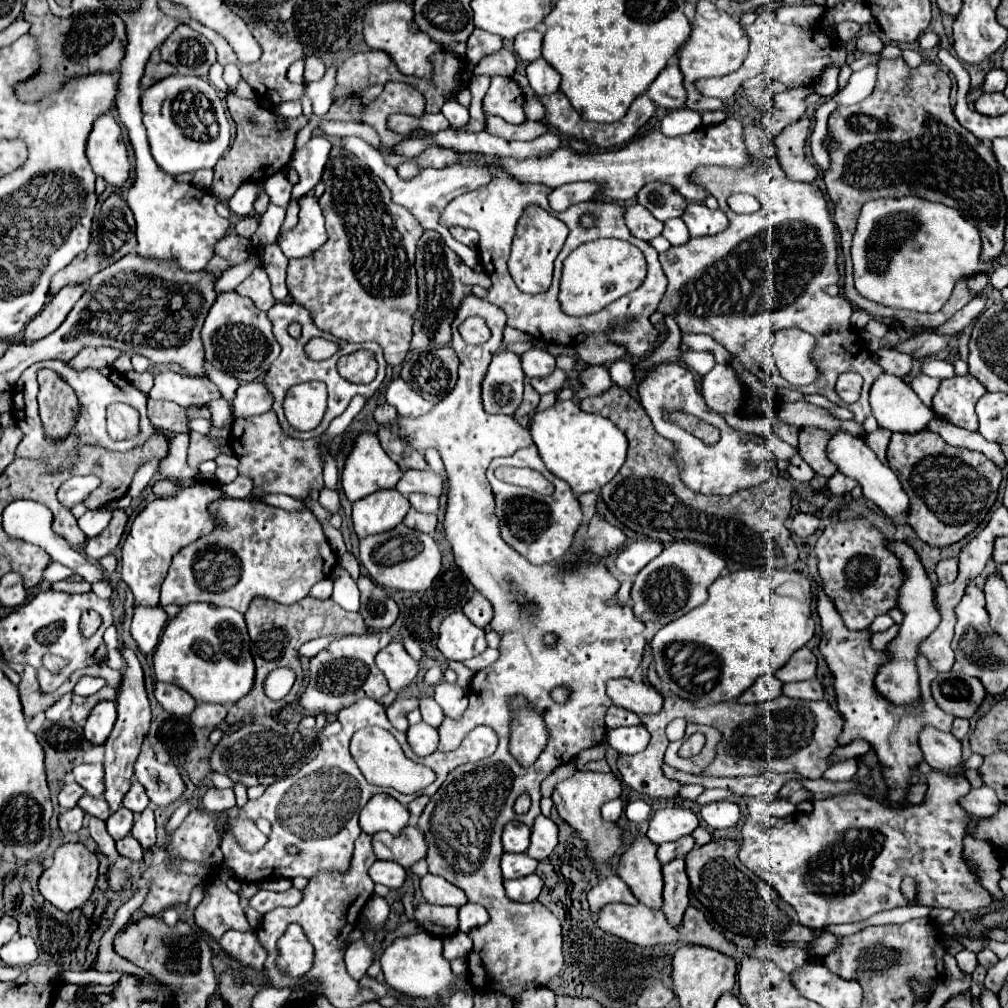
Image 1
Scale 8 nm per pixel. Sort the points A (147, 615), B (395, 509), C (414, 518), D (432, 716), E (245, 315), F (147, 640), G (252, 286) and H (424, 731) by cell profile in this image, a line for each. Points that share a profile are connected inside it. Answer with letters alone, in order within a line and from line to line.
A F
B
C
D
E
G
H

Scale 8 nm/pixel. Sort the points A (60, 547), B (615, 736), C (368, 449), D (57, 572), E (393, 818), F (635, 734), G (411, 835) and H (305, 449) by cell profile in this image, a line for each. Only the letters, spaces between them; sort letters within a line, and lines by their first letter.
A
B F
C
D
E
G
H

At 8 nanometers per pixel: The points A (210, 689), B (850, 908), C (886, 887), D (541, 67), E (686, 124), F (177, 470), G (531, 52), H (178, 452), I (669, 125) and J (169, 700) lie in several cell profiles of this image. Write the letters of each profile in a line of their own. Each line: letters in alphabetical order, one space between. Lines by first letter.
A
B C
D
E I
F H
G
J

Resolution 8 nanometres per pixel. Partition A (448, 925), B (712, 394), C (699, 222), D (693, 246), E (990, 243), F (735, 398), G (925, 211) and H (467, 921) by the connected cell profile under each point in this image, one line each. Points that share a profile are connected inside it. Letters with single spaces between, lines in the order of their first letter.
A
B F
C
D
E
G
H

